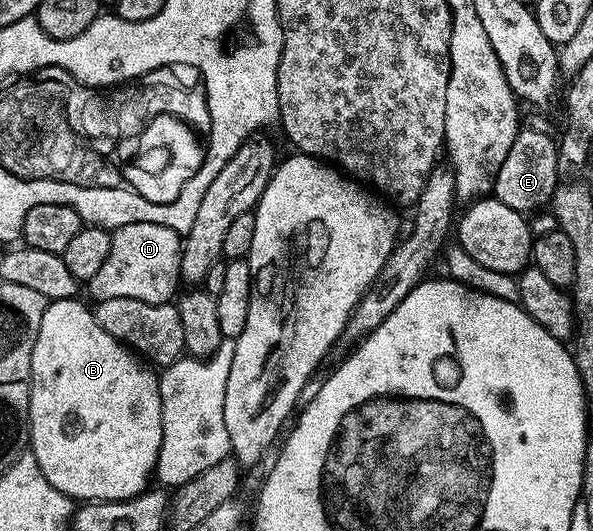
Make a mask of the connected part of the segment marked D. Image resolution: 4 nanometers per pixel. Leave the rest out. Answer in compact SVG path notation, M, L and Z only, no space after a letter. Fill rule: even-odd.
M129 223L111 233L109 259L89 283L95 301L141 299L145 303L168 304L181 285L179 256L183 250L181 234L161 223Z

